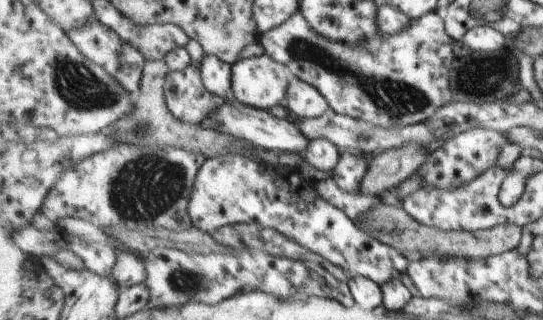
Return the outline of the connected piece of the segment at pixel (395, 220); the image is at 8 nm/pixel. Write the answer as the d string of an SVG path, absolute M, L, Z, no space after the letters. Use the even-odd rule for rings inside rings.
M380 202L378 207L368 211L366 227L359 227L385 244L398 248L400 251L418 251L422 255L443 254L444 256L464 256L469 259L487 258L515 250L522 241L522 227L512 224L501 224L491 229L478 232L446 232L428 225L420 225L406 213L403 207L392 207Z

